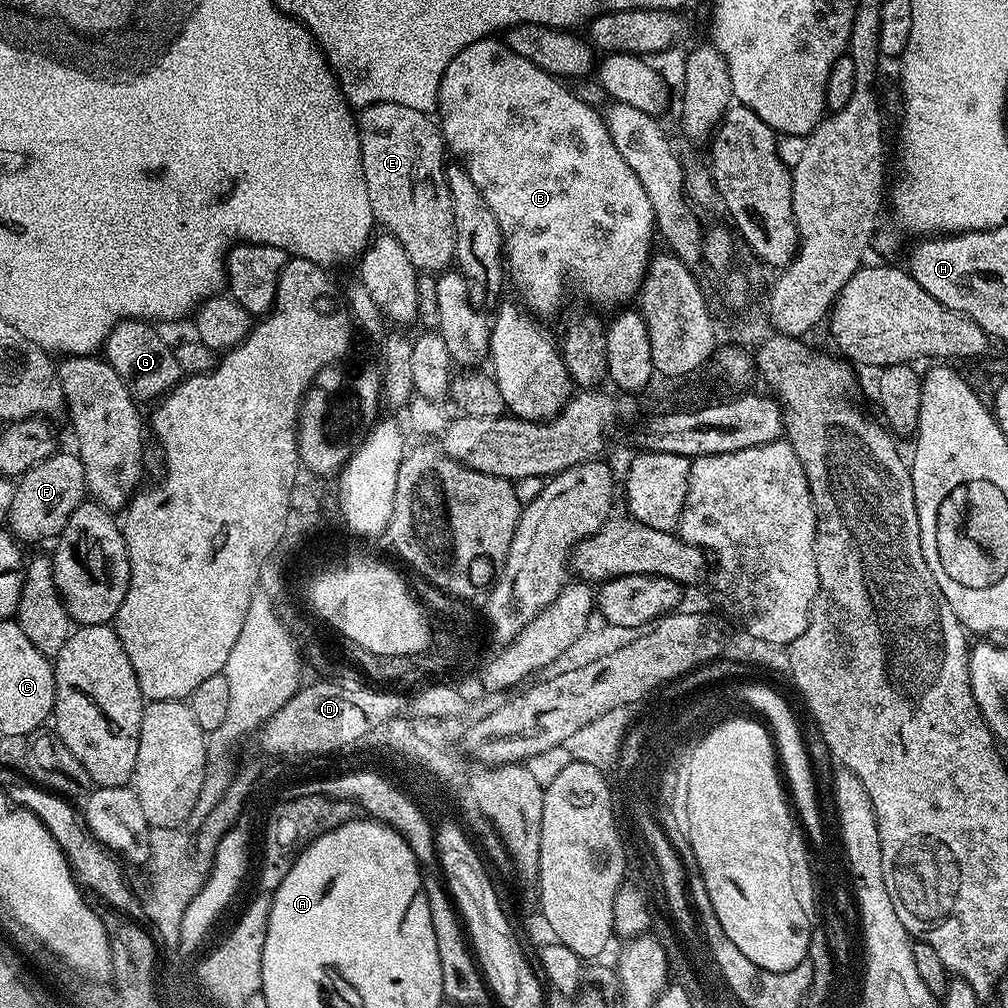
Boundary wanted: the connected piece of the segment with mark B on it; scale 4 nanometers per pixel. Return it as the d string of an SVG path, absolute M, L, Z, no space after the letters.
M503 39L479 40L466 46L466 50L462 50L462 54L458 54L442 74L438 101L438 127L447 151L451 155L452 152L456 155L453 157L464 167L466 174L470 174L474 186L482 190L482 198L486 198L486 206L494 210L494 218L498 218L498 226L502 230L506 268L510 273L511 283L512 280L516 283L521 296L519 299L537 317L545 318L544 316L554 315L563 306L564 299L568 296L568 288L573 288L580 296L588 296L587 303L600 310L603 310L602 308L616 310L627 305L624 304L627 300L637 299L640 287L644 284L644 276L648 273L648 262L654 255L652 236L654 240L656 219L654 206L650 206L650 194L646 194L646 186L638 182L638 174L630 170L626 158L618 154L618 146L614 146L614 138L610 138L610 130L606 126L603 115L595 107L576 97L563 79L551 76L534 62L526 62L522 54L514 54L514 50L507 48Z

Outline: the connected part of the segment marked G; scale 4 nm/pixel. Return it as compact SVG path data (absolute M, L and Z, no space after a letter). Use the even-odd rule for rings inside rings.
M119 320L110 330L102 349L110 366L127 382L137 401L159 401L167 392L171 392L182 379L173 345L167 344L153 325L146 320Z

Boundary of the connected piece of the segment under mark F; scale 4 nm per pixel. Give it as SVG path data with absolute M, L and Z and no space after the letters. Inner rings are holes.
M60 450L19 477L6 522L19 541L36 542L50 537L53 539L59 535L70 514L86 497L85 468L79 455L70 450Z

